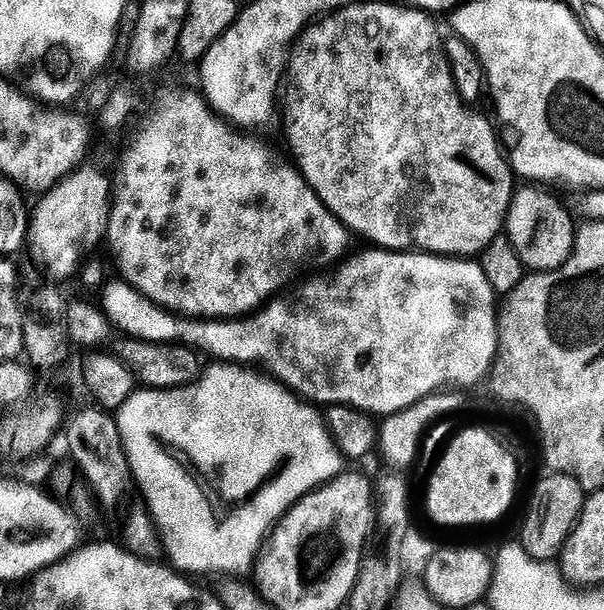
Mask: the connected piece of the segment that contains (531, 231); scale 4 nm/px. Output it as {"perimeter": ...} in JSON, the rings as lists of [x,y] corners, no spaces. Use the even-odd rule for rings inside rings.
{"perimeter":[[[529,188],[533,190],[518,189],[514,193],[507,211],[507,237],[515,248],[519,260],[530,271],[544,272],[546,270],[557,270],[571,256],[573,251],[573,240],[575,237],[575,225],[573,218],[552,198],[549,194],[544,194],[544,189]]]}

